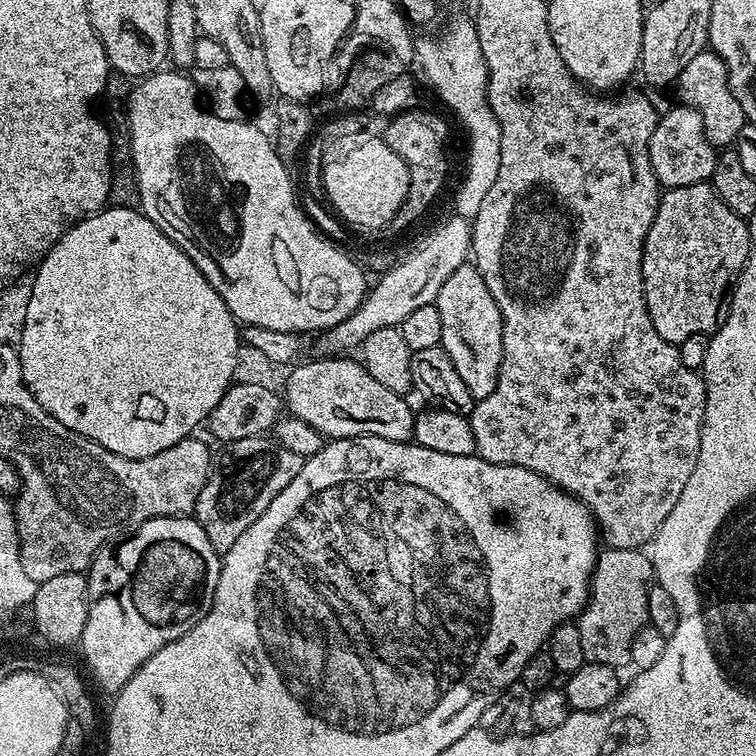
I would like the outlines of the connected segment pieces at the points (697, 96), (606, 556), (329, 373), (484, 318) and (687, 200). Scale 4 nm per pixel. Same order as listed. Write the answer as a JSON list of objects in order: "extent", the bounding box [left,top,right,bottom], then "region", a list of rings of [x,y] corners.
[{"extent":[674,50,746,150],"region":[[[705,50],[694,54],[690,62],[686,62],[686,67],[682,69],[682,74],[678,74],[674,91],[681,105],[685,108],[692,108],[702,120],[704,134],[712,143],[712,147],[717,150],[727,149],[735,145],[738,130],[742,130],[746,123],[742,106],[738,106],[738,98],[728,85],[728,72],[725,70],[722,58],[717,52]]]},{"extent":[576,548,654,670],"region":[[[604,548],[597,553],[588,603],[576,622],[585,663],[608,665],[617,670],[631,663],[630,645],[634,634],[648,623],[647,601],[654,577],[652,559],[643,549]]]},{"extent":[282,358,414,442],"region":[[[311,358],[297,363],[287,369],[288,377],[282,388],[282,404],[287,415],[301,419],[306,425],[312,426],[324,438],[345,440],[355,436],[373,436],[386,438],[390,442],[408,442],[413,439],[412,421],[414,408],[407,404],[405,397],[382,386],[372,378],[359,359],[352,358]]]},{"extent":[435,262,504,401],"region":[[[465,262],[442,282],[435,306],[442,317],[441,345],[446,354],[450,354],[450,362],[454,362],[454,370],[458,370],[462,382],[466,382],[466,390],[470,390],[477,401],[494,394],[502,362],[504,323],[498,302],[494,302],[490,290],[486,290],[486,282],[482,282],[482,274],[478,274],[475,263]]]},{"extent":[642,183,748,346],"region":[[[711,183],[695,184],[694,186],[678,186],[667,189],[660,197],[660,205],[654,214],[654,222],[646,234],[644,243],[644,253],[642,254],[642,282],[644,283],[644,293],[646,294],[646,310],[650,314],[650,322],[654,322],[654,330],[666,342],[679,346],[690,338],[690,334],[711,334],[720,327],[720,321],[724,319],[725,311],[728,307],[730,293],[735,285],[736,279],[740,277],[740,272],[744,269],[744,263],[748,257],[748,225],[745,217],[734,214],[722,198],[714,191]]]}]

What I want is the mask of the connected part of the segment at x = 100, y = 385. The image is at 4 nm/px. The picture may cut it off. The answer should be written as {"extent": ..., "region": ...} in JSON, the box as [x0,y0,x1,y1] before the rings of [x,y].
{"extent":[18,207,242,458],"region":[[[105,207],[103,212],[93,216],[89,224],[80,224],[72,237],[64,239],[64,245],[56,248],[53,256],[48,256],[46,271],[40,272],[38,295],[32,296],[30,309],[30,330],[24,332],[24,340],[18,345],[22,378],[30,390],[32,397],[66,430],[74,430],[79,436],[98,442],[106,450],[118,454],[122,458],[150,458],[154,454],[162,454],[162,450],[170,450],[178,442],[189,439],[200,423],[209,419],[211,411],[222,401],[228,387],[237,379],[236,363],[240,360],[242,349],[242,332],[238,322],[230,314],[226,302],[206,282],[202,270],[190,262],[190,258],[176,245],[150,218],[135,207]]]}

